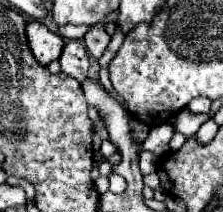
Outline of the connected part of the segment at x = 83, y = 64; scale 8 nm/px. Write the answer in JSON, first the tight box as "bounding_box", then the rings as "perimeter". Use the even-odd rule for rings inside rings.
{"bounding_box":[59,40,89,82],"perimeter":[[[69,40],[63,48],[59,62],[65,74],[83,82],[87,78],[87,68],[89,68],[89,54],[85,50],[83,40]]]}

